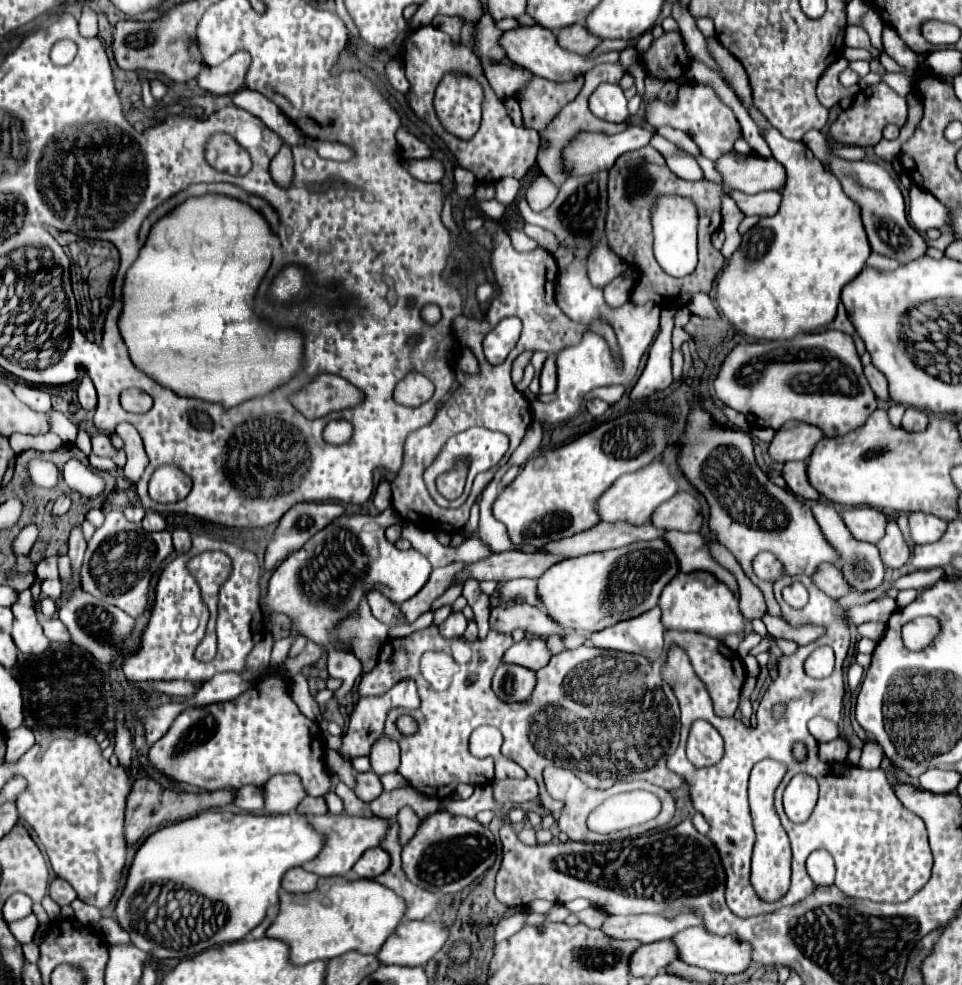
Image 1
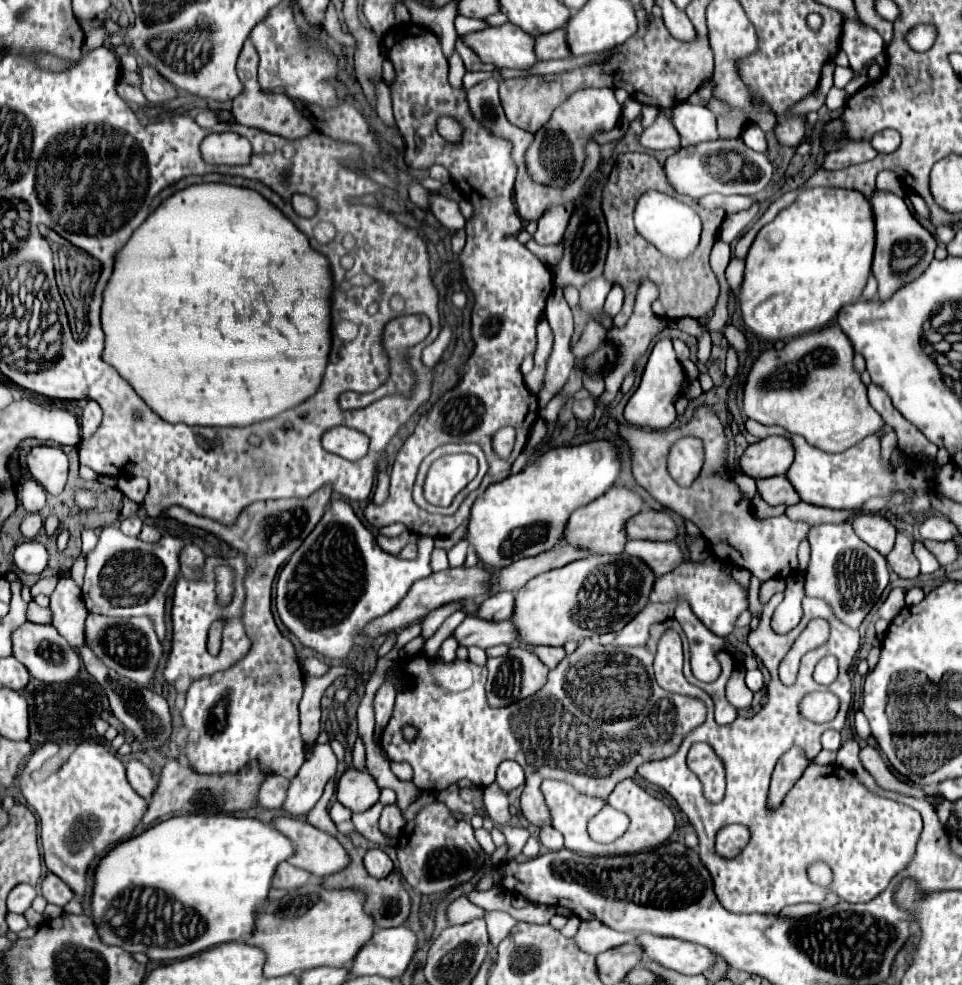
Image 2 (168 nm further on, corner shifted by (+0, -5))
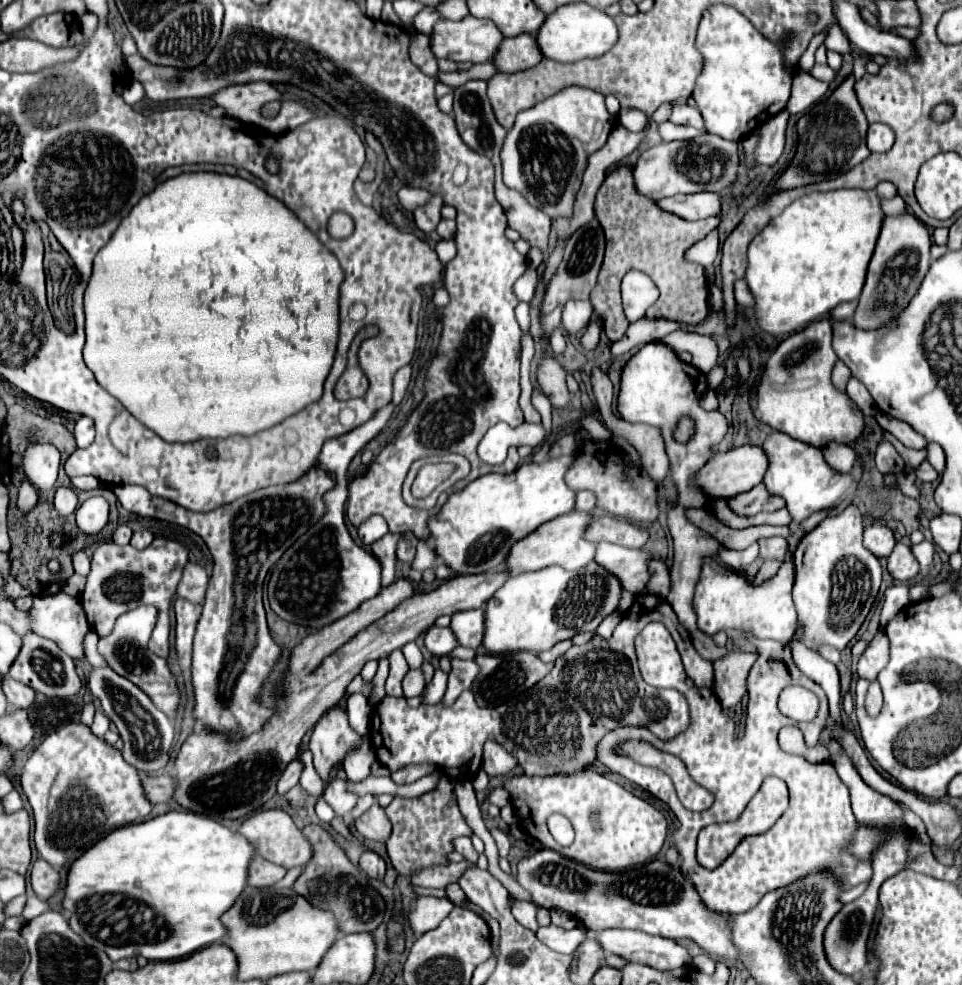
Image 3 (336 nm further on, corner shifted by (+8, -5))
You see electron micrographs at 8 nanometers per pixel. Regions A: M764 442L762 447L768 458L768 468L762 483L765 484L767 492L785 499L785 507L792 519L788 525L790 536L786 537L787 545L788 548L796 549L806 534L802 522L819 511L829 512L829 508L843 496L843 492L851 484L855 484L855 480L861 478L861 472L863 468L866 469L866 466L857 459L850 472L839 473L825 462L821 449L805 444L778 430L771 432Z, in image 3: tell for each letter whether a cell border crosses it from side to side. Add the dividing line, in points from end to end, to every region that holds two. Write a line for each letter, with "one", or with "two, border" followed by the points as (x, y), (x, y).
A: one

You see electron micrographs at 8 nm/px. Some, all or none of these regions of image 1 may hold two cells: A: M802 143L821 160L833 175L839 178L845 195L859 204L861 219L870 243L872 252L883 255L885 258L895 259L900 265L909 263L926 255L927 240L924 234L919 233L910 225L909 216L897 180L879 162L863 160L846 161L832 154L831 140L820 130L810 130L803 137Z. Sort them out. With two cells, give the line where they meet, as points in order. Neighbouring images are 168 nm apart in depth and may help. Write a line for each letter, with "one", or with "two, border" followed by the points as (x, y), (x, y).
A: one

